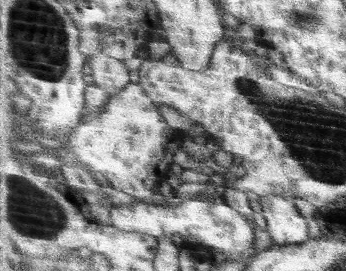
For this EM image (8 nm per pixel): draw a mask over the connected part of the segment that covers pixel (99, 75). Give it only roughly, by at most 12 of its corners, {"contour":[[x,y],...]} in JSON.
{"contour":[[98,53],[90,65],[95,84],[110,94],[132,82],[128,66]]}

